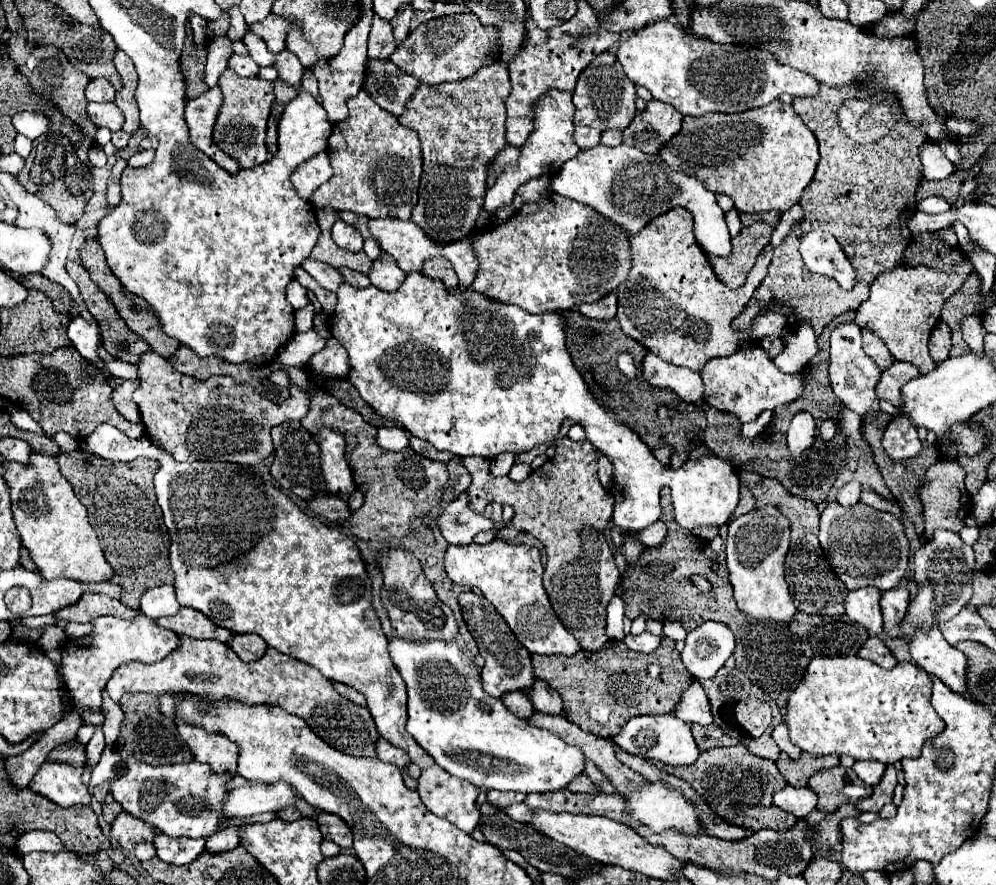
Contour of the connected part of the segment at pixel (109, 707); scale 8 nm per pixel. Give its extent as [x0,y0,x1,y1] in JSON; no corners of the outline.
[102,693,122,745]

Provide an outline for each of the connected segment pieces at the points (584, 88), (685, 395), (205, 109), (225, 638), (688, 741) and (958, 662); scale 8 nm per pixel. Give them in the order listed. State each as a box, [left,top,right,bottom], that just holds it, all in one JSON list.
[[574,53,636,131],[642,353,702,403],[184,87,240,173],[158,607,232,643],[614,715,700,765],[910,623,966,693]]

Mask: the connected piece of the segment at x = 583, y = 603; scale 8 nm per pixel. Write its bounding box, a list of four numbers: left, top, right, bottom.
[466,437,620,651]

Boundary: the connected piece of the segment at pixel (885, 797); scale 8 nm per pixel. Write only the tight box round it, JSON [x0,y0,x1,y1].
[856,765,896,813]

